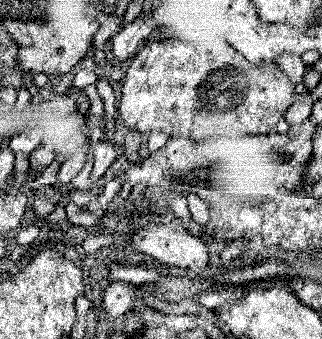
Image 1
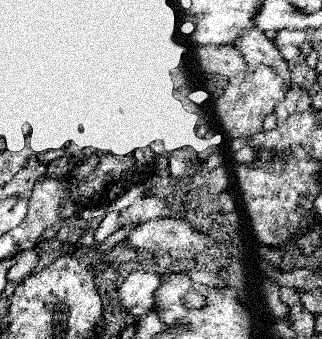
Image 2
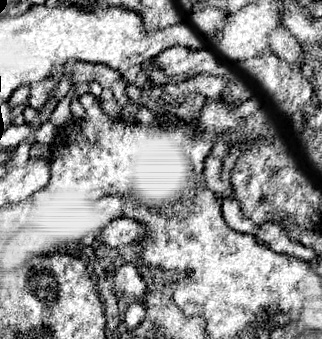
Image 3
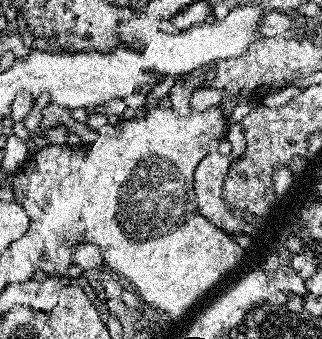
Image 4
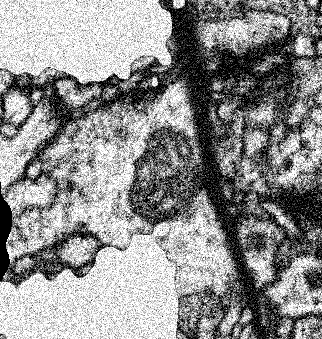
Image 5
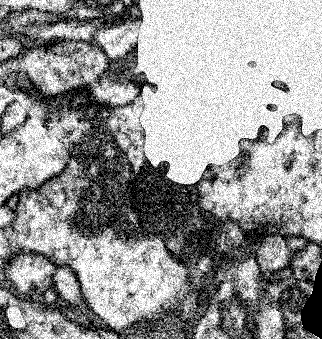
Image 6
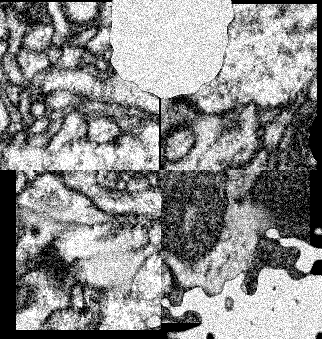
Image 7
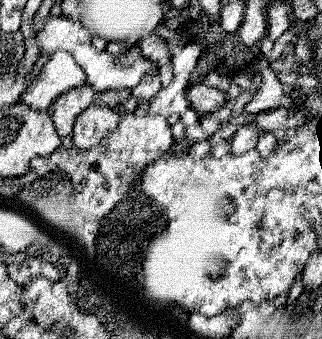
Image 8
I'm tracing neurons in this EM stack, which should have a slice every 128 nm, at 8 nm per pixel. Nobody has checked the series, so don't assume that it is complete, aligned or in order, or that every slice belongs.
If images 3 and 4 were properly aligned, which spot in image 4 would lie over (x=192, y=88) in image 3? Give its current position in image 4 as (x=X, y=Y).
(x=177, y=104)

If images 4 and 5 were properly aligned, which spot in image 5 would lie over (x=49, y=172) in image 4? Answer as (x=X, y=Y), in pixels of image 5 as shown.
(x=79, y=136)

